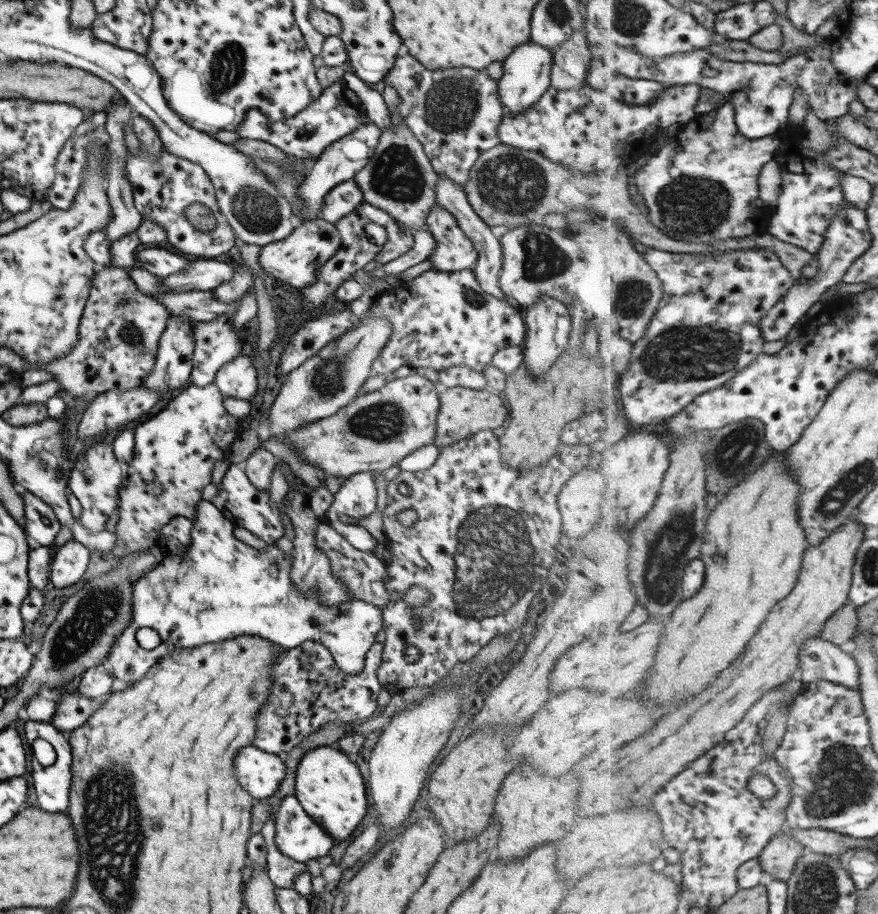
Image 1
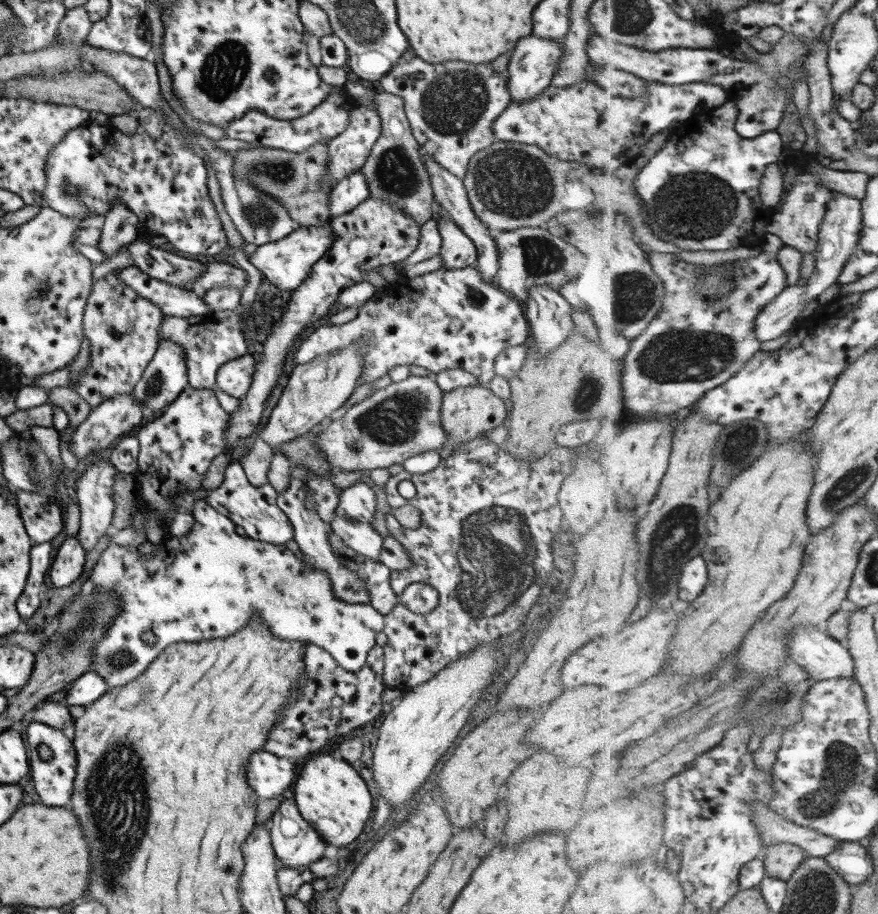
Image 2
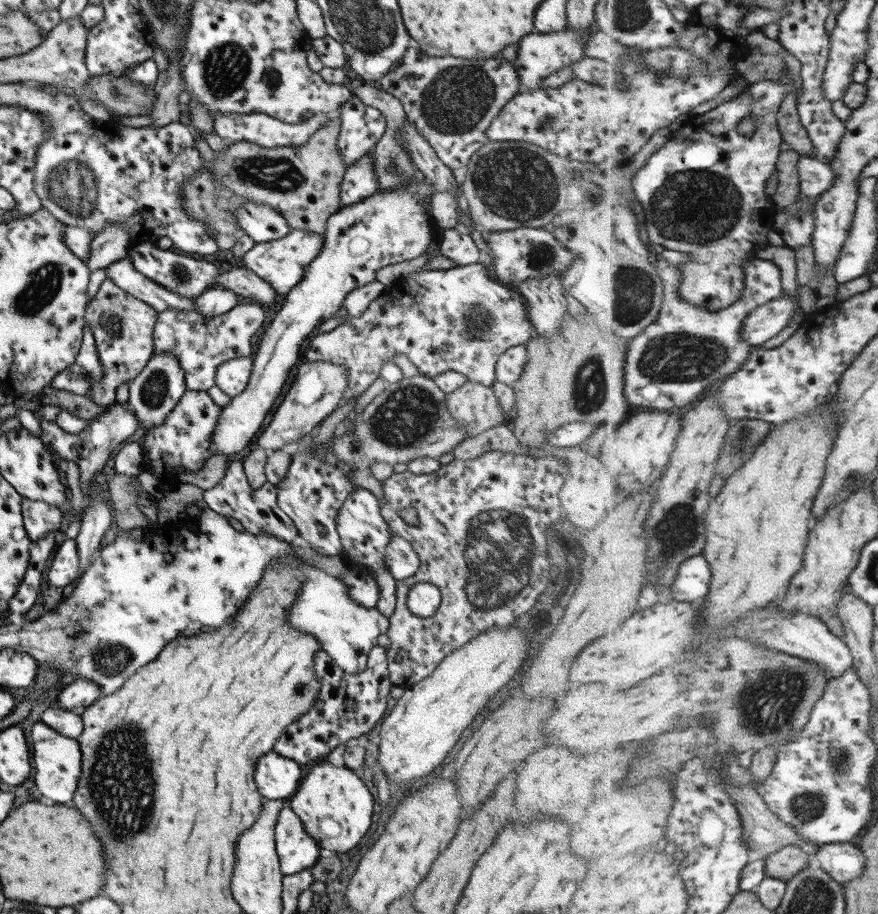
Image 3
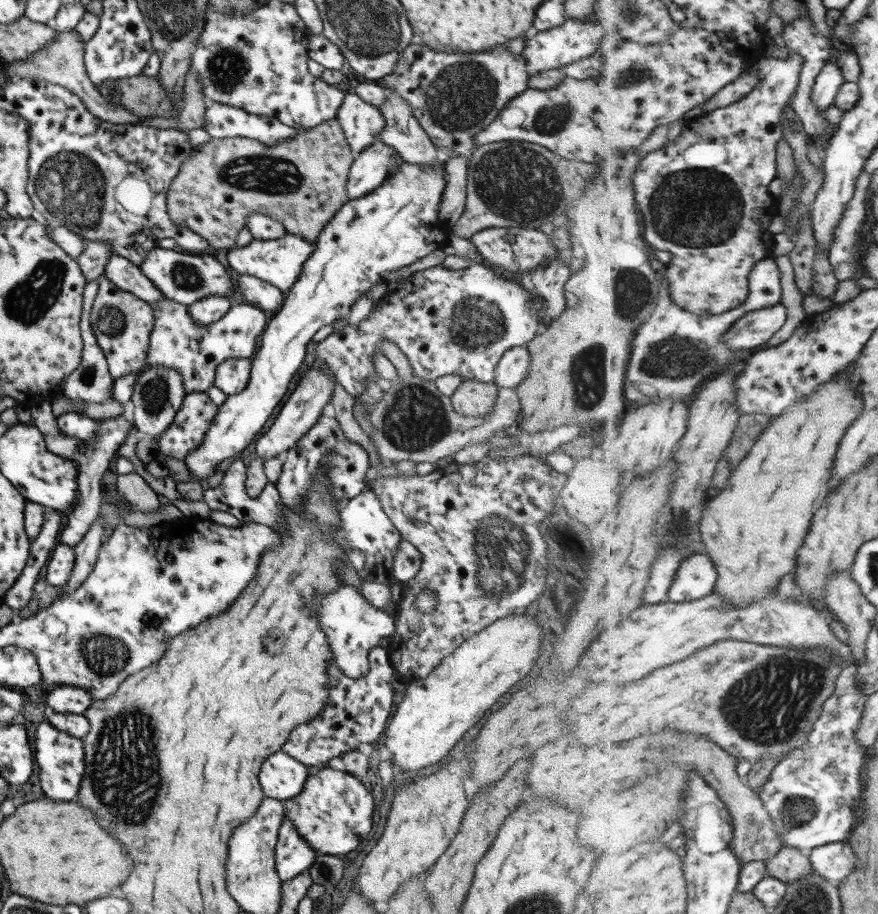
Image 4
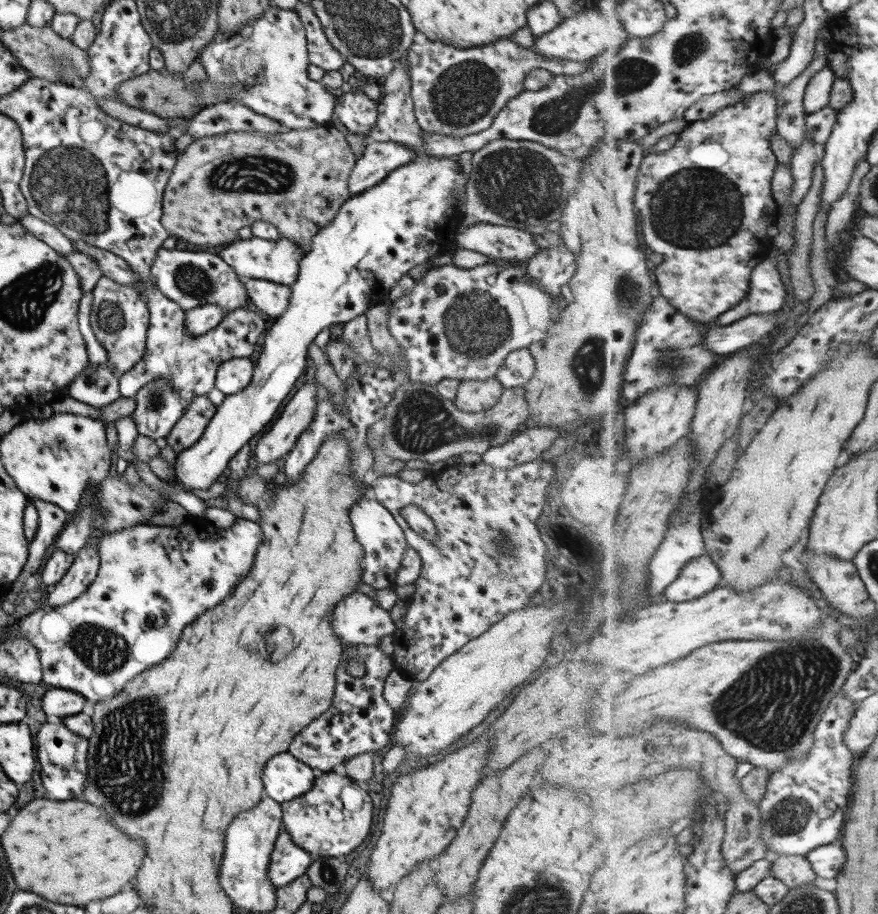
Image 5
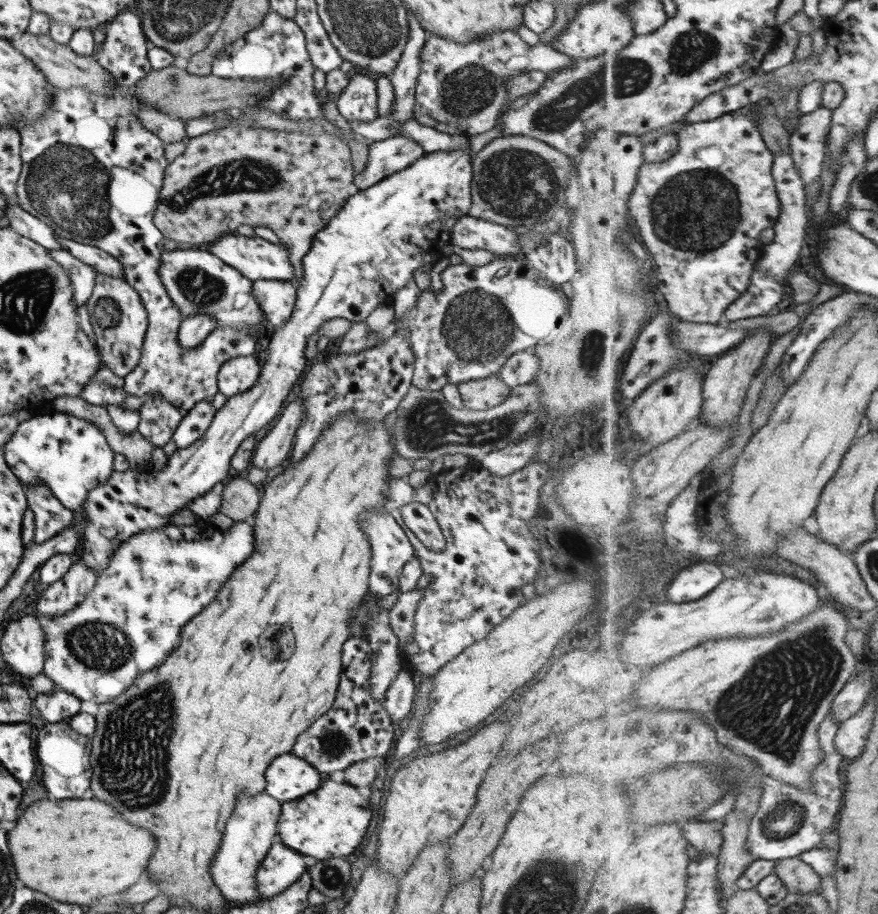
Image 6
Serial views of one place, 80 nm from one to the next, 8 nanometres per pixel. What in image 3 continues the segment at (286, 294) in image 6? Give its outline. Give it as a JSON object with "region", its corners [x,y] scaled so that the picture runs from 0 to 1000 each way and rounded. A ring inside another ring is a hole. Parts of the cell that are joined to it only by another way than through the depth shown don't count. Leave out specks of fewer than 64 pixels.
{"region":[[[251,287],[244,314],[265,318],[269,323],[286,326],[298,336],[311,333],[312,317],[284,294],[262,292]]]}

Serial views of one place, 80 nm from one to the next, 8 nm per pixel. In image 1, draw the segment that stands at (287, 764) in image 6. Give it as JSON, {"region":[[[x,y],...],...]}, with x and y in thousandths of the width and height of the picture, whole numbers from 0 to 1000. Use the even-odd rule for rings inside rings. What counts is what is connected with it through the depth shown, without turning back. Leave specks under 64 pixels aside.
{"region":[[[288,815],[276,816],[268,824],[265,838],[270,856],[290,875],[308,872],[325,849],[321,828]]]}

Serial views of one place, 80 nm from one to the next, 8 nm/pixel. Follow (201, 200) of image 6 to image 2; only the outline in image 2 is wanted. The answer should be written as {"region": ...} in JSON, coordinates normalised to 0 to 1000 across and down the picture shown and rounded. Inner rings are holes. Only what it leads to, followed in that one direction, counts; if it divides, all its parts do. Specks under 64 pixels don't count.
{"region":[[[361,154],[352,160],[352,164],[343,168],[329,167],[306,161],[282,162],[284,164],[268,164],[264,177],[264,191],[273,195],[293,208],[312,217],[325,226],[329,239],[341,247],[366,247],[376,241],[374,219],[377,202],[367,205],[367,197],[371,195],[372,154]]]}

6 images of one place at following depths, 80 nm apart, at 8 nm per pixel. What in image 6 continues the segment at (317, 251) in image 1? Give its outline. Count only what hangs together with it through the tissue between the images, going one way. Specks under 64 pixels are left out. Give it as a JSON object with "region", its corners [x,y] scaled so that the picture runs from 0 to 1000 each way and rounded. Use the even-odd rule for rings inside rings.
{"region":[[[256,255],[238,266],[236,271],[243,280],[264,291],[285,307],[331,307],[334,294],[327,272],[321,267],[311,267],[295,259],[279,259],[271,255]]]}

